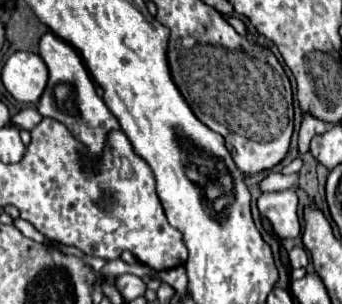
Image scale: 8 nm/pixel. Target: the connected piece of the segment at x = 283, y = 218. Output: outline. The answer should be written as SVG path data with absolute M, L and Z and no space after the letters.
M289 188L283 192L271 192L271 194L261 194L257 200L259 212L269 218L275 234L279 238L295 238L301 232L301 222L297 214L299 198L297 190Z

